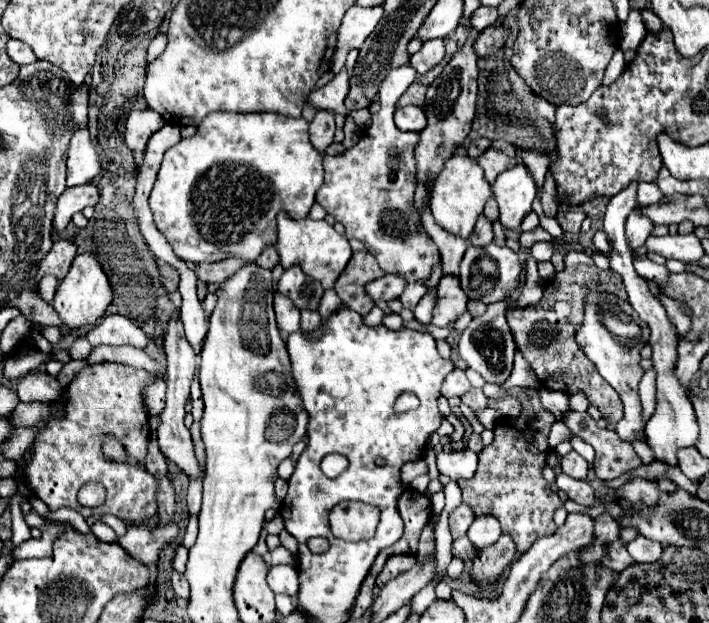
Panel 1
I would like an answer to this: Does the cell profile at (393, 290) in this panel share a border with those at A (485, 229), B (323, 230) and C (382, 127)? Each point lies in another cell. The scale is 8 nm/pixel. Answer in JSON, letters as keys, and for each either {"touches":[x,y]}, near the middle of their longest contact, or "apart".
{"A":"apart","B":"apart","C":{"touches":[403,279]}}

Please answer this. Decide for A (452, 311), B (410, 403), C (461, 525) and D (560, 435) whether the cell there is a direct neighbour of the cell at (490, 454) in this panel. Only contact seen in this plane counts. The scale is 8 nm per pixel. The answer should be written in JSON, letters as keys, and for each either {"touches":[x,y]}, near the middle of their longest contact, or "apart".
{"A":"apart","B":"apart","C":{"touches":[470,508]},"D":{"touches":[548,435]}}

